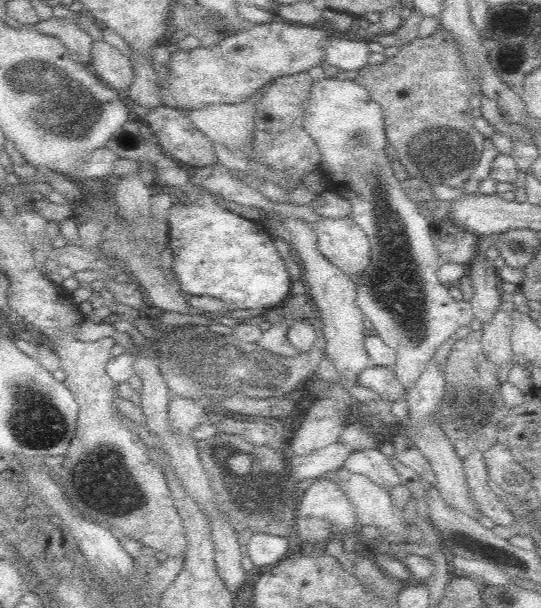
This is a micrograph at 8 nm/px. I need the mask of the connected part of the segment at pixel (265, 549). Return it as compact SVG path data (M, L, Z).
M252 534L245 548L245 554L253 561L255 569L276 565L290 554L288 537L268 534Z

